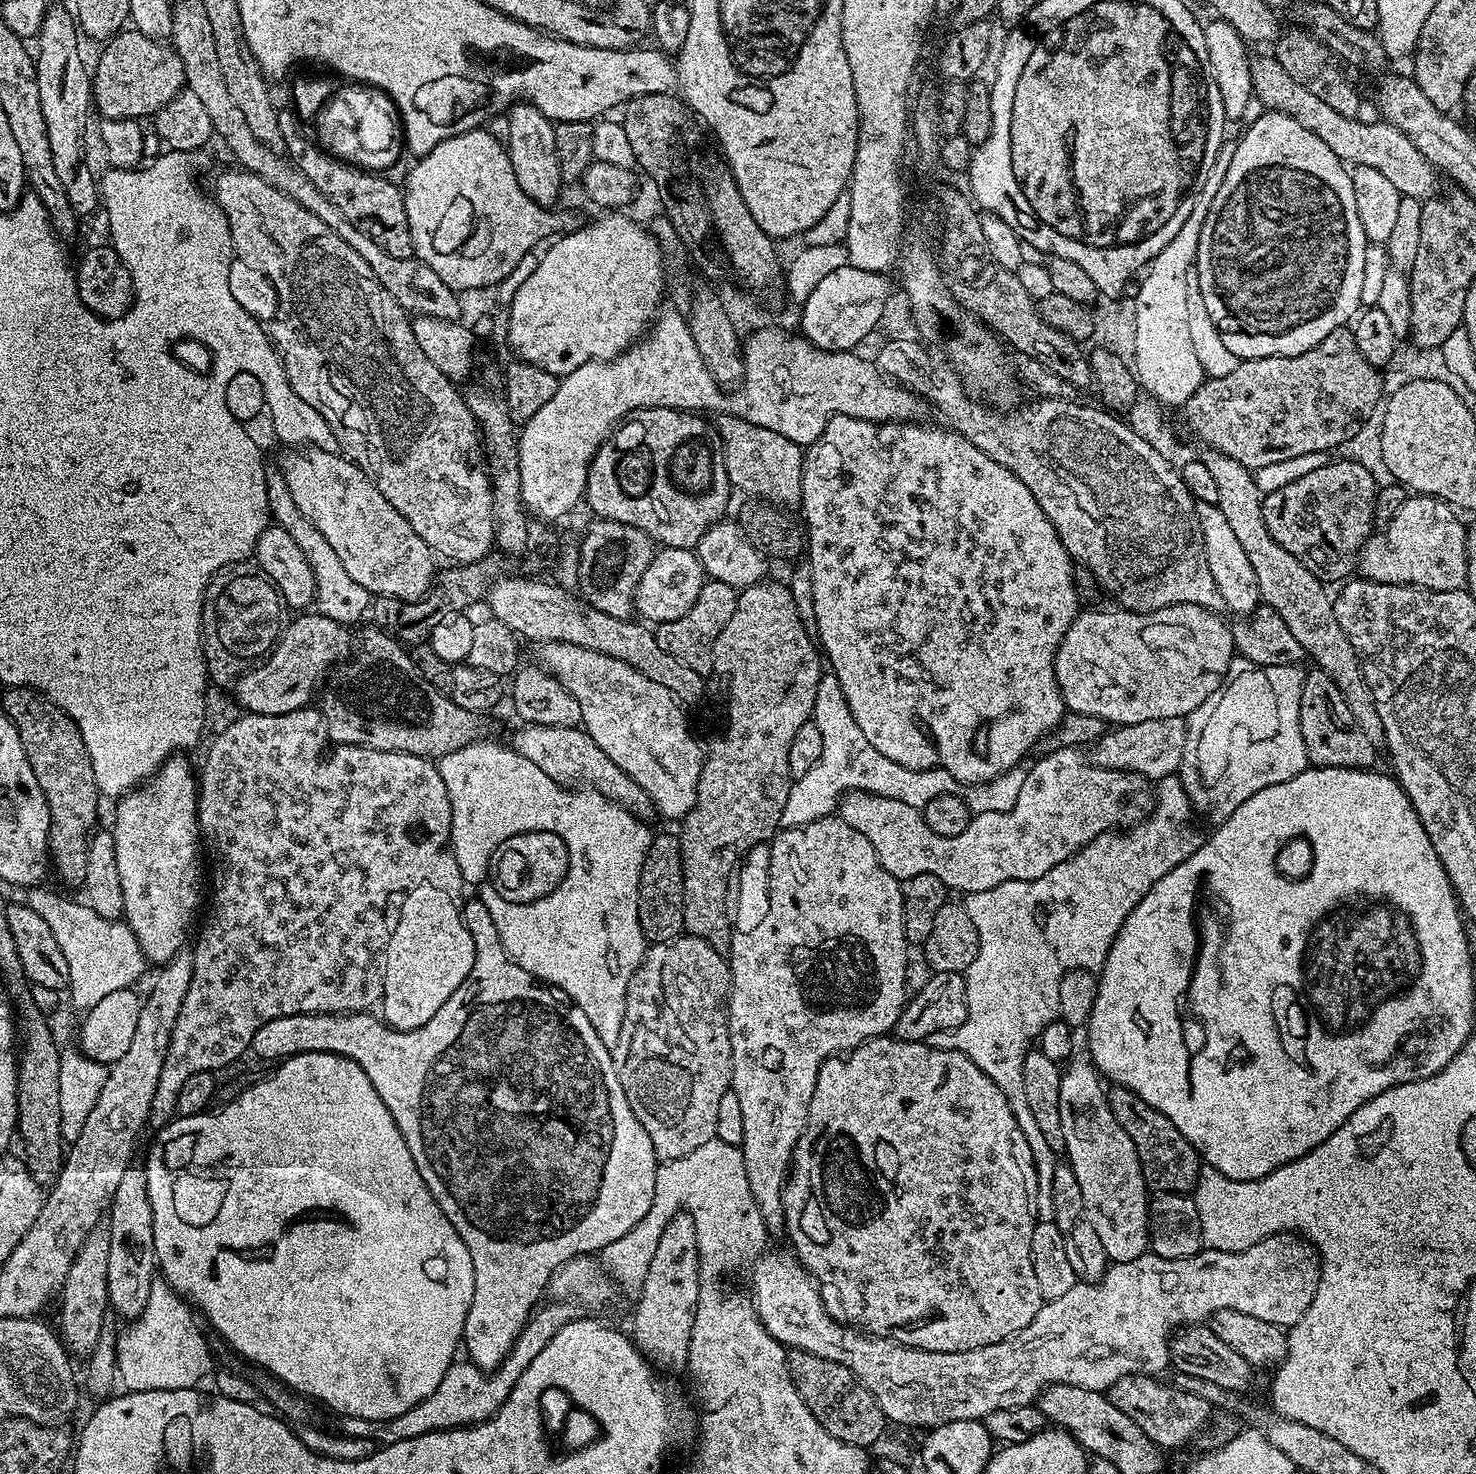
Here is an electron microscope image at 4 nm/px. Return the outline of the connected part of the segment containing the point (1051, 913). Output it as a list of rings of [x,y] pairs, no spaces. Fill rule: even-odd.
[[[1179,775],[1162,778],[1155,785],[1154,791],[1156,802],[1151,816],[1143,824],[1127,830],[1103,832],[1069,860],[1042,874],[1042,878],[1002,882],[1002,886],[994,886],[990,890],[969,892],[962,900],[966,914],[970,914],[970,922],[974,922],[978,930],[978,954],[974,962],[970,962],[964,976],[968,999],[966,1022],[962,1022],[962,1026],[953,1032],[930,1034],[926,1042],[931,1048],[953,1048],[955,1052],[966,1054],[974,1066],[978,1066],[978,1070],[987,1074],[996,1083],[998,1090],[1006,1094],[1010,1110],[1014,1110],[1014,1118],[1034,1158],[1038,1189],[1036,1218],[1039,1222],[1052,1222],[1054,1218],[1052,1183],[1058,1153],[1050,1146],[1050,1142],[1046,1142],[1046,1137],[1034,1119],[1034,1114],[1030,1114],[1030,1105],[1026,1102],[1026,1090],[1022,1087],[1022,1066],[1024,1056],[1030,1050],[1031,1044],[1028,1043],[1031,1040],[1033,1043],[1039,1037],[1048,1021],[1059,1017],[1058,982],[1062,970],[1083,968],[1086,972],[1096,972],[1103,968],[1110,946],[1118,930],[1122,930],[1122,922],[1126,922],[1130,910],[1142,902],[1150,886],[1154,886],[1162,874],[1170,874],[1178,862],[1186,862],[1186,858],[1198,851],[1202,843],[1202,835],[1192,821],[1192,803]]]

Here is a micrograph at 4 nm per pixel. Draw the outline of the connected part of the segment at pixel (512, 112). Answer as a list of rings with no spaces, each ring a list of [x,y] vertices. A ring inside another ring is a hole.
[[[517,102],[508,109],[508,140],[506,147],[510,166],[514,166],[514,178],[522,186],[522,194],[536,204],[552,206],[560,196],[560,188],[565,187],[564,176],[560,173],[558,150],[556,149],[556,124],[542,114],[533,104]]]

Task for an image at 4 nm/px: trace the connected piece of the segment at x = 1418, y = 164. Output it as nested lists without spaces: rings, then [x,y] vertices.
[[[1253,55],[1250,61],[1250,78],[1255,99],[1259,103],[1261,100],[1265,109],[1286,114],[1294,118],[1294,122],[1306,126],[1310,134],[1318,134],[1318,138],[1322,138],[1322,142],[1326,142],[1326,146],[1330,146],[1330,150],[1334,150],[1336,157],[1343,160],[1345,165],[1361,164],[1379,170],[1401,196],[1409,196],[1418,201],[1431,197],[1437,191],[1437,169],[1420,153],[1418,146],[1410,142],[1405,132],[1387,122],[1366,125],[1356,120],[1355,116],[1338,114],[1338,110],[1333,110],[1327,102],[1322,102],[1322,98],[1310,94],[1306,86],[1294,82],[1294,78],[1290,78],[1290,74],[1286,74],[1284,67],[1277,62],[1275,55]]]

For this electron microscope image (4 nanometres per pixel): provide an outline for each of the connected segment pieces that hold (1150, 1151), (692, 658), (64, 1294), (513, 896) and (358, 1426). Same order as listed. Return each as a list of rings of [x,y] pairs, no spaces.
[[[1112,1086],[1107,1089],[1107,1095],[1114,1117],[1125,1128],[1134,1146],[1137,1147],[1147,1187],[1156,1194],[1161,1192],[1191,1193],[1200,1178],[1202,1167],[1200,1155],[1194,1150],[1192,1143],[1178,1131],[1174,1122],[1166,1118],[1166,1114],[1158,1114],[1158,1110],[1146,1106],[1146,1102],[1138,1098],[1138,1094],[1119,1086]]]
[[[705,579],[698,594],[698,602],[694,602],[694,606],[690,606],[690,610],[686,610],[682,618],[674,618],[665,624],[655,625],[658,646],[662,646],[662,650],[666,650],[670,658],[678,658],[682,666],[701,674],[711,673],[714,642],[718,634],[722,634],[726,622],[730,622],[730,614],[734,614],[737,595],[737,589],[730,587],[726,582]]]
[[[97,1226],[94,1228],[89,1228],[86,1238],[82,1242],[82,1246],[78,1250],[78,1254],[74,1258],[74,1262],[70,1266],[70,1274],[66,1274],[64,1279],[64,1286],[60,1289],[58,1293],[58,1304],[60,1300],[60,1328],[58,1327],[58,1335],[67,1351],[71,1353],[73,1357],[81,1356],[81,1358],[87,1358],[92,1355],[94,1346],[98,1342],[98,1334],[102,1331],[102,1318],[109,1315],[110,1309],[108,1307],[108,1283],[106,1282],[106,1265],[110,1258],[110,1234],[108,1233],[107,1227]]]
[[[520,833],[502,842],[490,858],[488,877],[491,891],[510,902],[529,904],[548,896],[568,874],[568,847],[557,834]]]
[[[552,1302],[549,1305],[549,1308],[541,1307],[529,1319],[514,1346],[508,1351],[508,1355],[491,1372],[486,1374],[477,1364],[471,1362],[463,1362],[464,1364],[453,1362],[446,1370],[446,1374],[442,1374],[438,1390],[434,1390],[430,1398],[422,1398],[418,1406],[410,1406],[406,1414],[398,1414],[398,1418],[389,1420],[363,1420],[349,1416],[343,1421],[343,1435],[375,1440],[377,1445],[383,1446],[394,1442],[406,1442],[427,1432],[466,1428],[469,1424],[481,1424],[484,1420],[489,1420],[503,1406],[506,1398],[510,1398],[510,1390],[514,1390],[514,1382],[522,1378],[522,1370],[526,1370],[526,1366],[530,1366],[530,1362],[534,1362],[534,1358],[542,1354],[542,1349],[545,1348],[546,1342],[550,1342],[552,1335],[573,1319],[571,1303]]]

